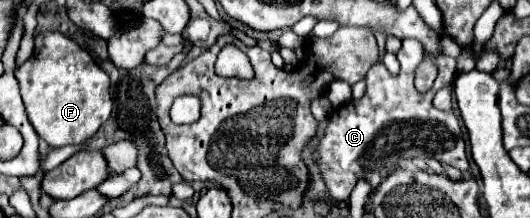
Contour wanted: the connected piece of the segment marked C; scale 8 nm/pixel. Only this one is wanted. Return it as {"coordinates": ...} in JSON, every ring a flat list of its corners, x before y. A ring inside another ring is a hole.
{"coordinates":[[404,40,398,60,402,66,398,76,392,76,388,70,374,68,368,72,366,94,360,100,352,100,340,108,334,108,324,136,314,148,314,162,320,170,320,176,332,198,340,202,348,202,350,192,360,178,366,178,376,188,388,176,388,170,396,168,398,160,404,158,434,158,458,168,460,172,468,172,470,168,458,118,452,110,444,112,432,104,434,94,442,86,454,82,456,60,446,54,436,56,438,76,426,94,420,94,412,84,414,70,424,60,424,46,418,46,416,40]]}

